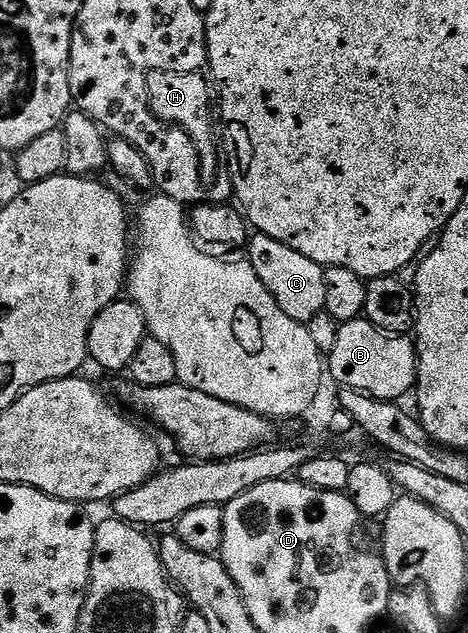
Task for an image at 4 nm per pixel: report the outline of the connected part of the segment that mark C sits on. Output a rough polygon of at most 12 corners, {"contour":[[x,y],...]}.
{"contour":[[256,233],[248,264],[286,317],[326,305],[325,268]]}

